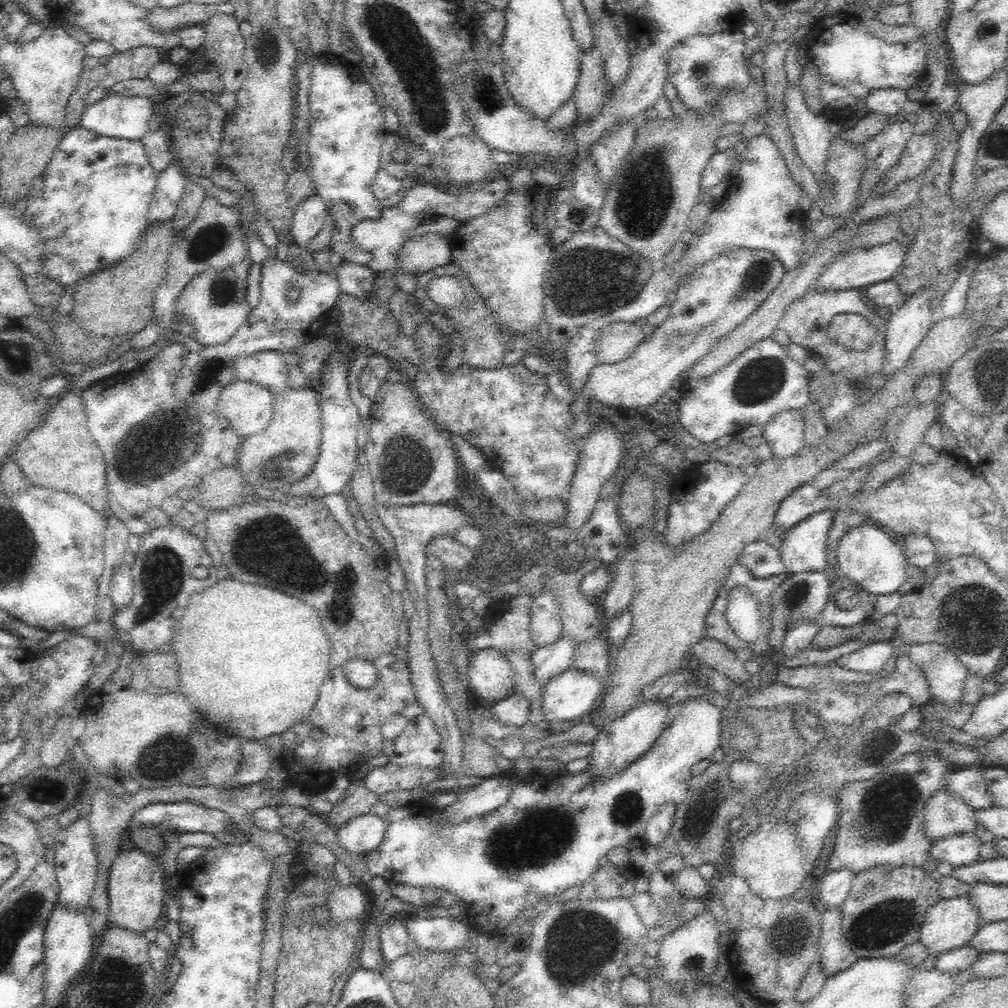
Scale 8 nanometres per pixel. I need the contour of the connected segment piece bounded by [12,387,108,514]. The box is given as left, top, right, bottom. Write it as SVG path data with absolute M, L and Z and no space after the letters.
M69 387L61 394L55 406L47 409L38 428L26 436L26 440L15 449L12 458L18 462L30 484L58 492L66 490L100 514L104 514L108 508L107 480L104 472L106 468L102 452L92 442L86 424L82 391L74 391Z

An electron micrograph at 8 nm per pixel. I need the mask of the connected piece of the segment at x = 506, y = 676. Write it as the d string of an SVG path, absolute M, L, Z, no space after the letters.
M496 648L478 650L471 657L467 686L480 698L502 700L515 693L510 661Z

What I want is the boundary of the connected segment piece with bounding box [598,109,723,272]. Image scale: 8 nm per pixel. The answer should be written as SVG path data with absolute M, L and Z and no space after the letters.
M648 109L652 113L650 122L646 122L640 128L640 134L635 136L634 144L626 156L620 174L614 178L614 182L608 186L605 194L605 204L598 214L598 227L623 244L626 244L634 253L652 262L652 271L658 272L665 267L664 258L668 253L679 248L680 238L688 230L688 216L700 200L698 193L701 191L701 180L707 162L713 154L720 150L714 147L716 138L722 137L720 127L721 118L717 117L717 110L708 110L706 116L688 110L682 120L675 116L664 120L656 116L656 111Z

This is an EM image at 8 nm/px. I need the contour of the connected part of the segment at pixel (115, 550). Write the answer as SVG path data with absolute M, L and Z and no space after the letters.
M107 516L106 530L104 532L104 558L105 566L118 568L122 566L127 556L127 542L131 532L120 518Z

